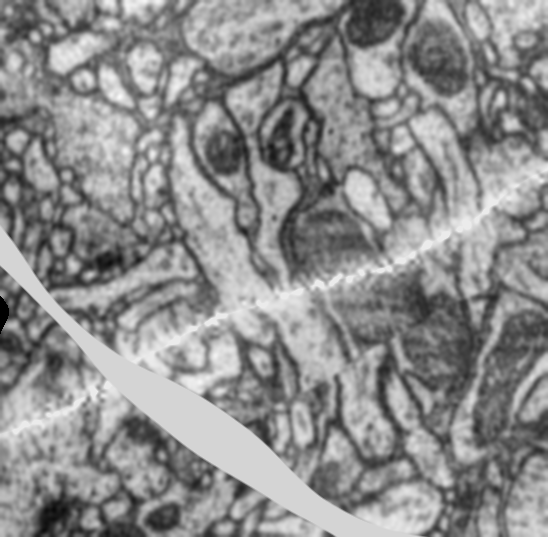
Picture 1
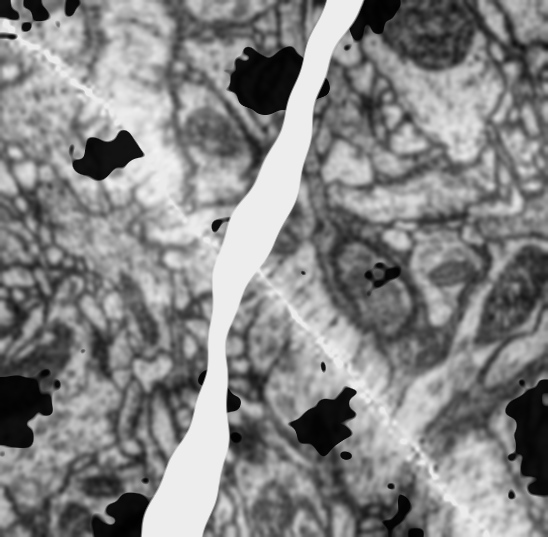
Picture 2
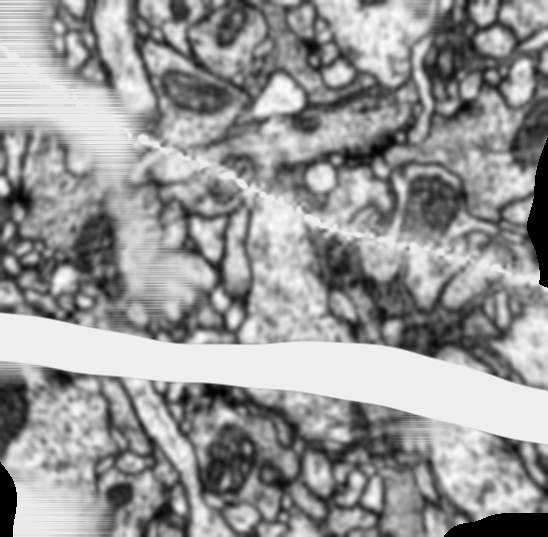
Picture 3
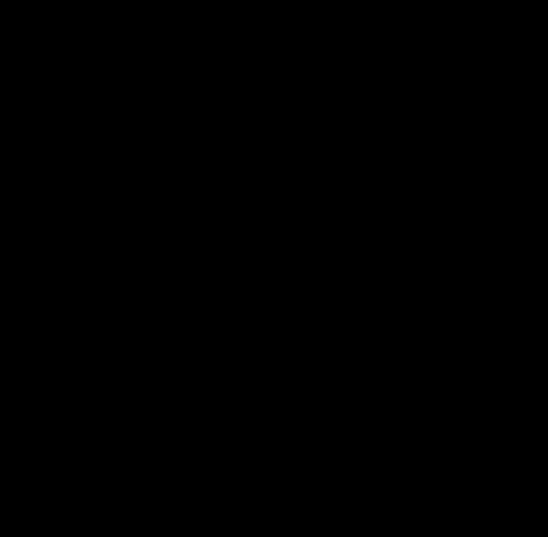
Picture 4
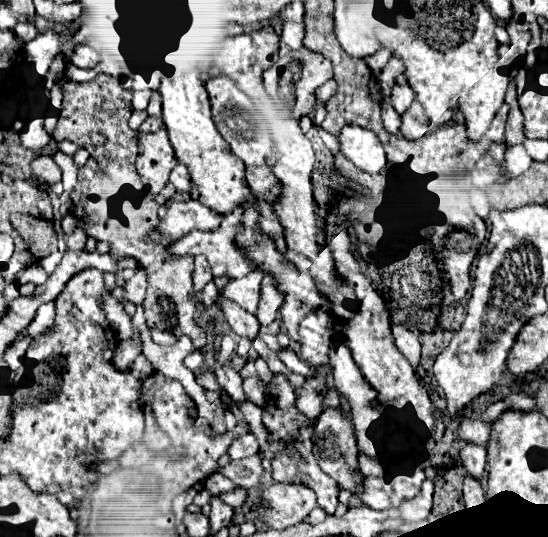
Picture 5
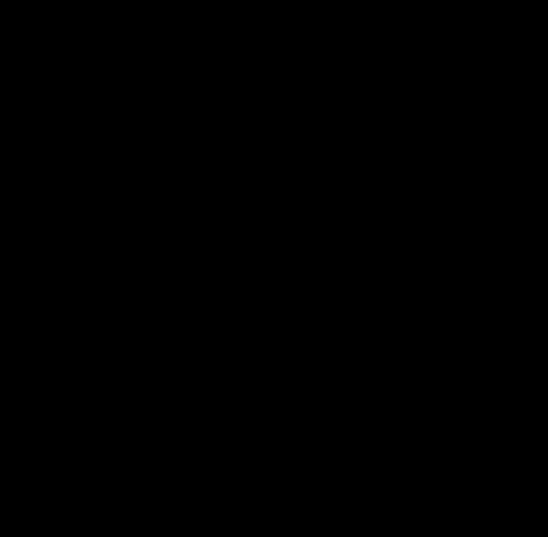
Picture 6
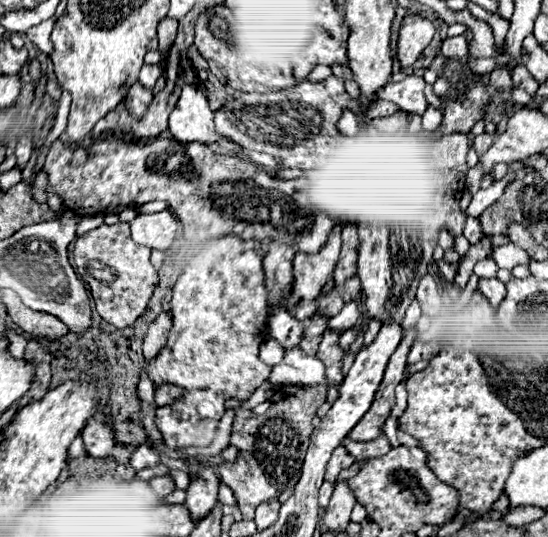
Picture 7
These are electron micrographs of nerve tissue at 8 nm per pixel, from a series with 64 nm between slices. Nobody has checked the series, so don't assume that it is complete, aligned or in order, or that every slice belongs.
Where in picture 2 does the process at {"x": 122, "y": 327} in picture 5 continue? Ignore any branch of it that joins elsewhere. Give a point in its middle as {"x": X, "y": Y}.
{"x": 89, "y": 308}

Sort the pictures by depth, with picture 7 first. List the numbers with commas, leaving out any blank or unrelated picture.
7, 3, 2, 5, 1

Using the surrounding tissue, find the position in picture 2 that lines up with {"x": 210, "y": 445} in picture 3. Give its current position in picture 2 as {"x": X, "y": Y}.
{"x": 252, "y": 483}

